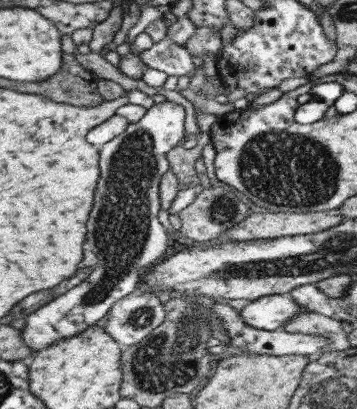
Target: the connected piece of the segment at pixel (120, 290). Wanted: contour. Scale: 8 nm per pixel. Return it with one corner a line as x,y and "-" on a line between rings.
155,102
153,106
144,111
144,115
138,122
127,124
126,129
114,139
103,143
100,149
100,177
98,185
94,189
94,203
90,217
86,221
86,247
96,253
98,261
91,274
82,283
47,303
38,311
32,312
25,319
25,328
21,330
21,336
28,347
38,352
51,347
57,341
68,339
72,335
78,335
107,315
110,306
131,294
142,283
141,275
146,268
158,263
164,253
167,244
167,231
156,219
160,209
159,181
161,175
170,169
166,162
165,153
174,146
179,145
186,137
184,126
184,109
179,104
169,102

